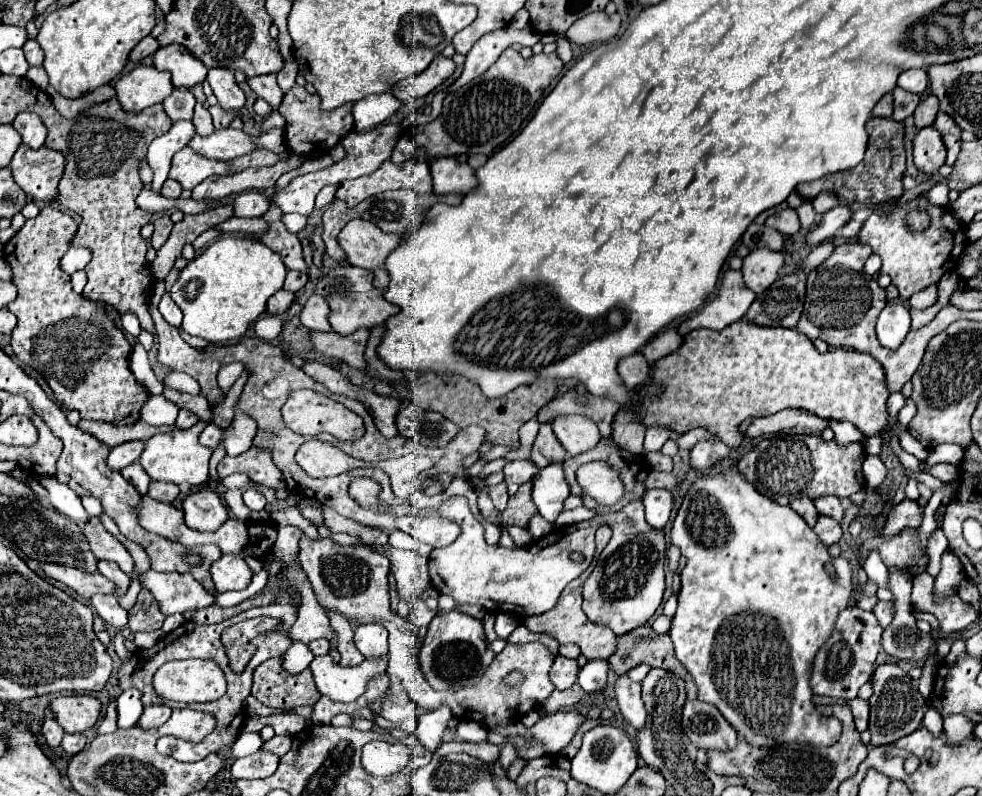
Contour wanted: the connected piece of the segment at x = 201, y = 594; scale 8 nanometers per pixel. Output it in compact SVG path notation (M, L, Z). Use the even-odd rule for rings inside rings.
M140 573L140 585L148 589L162 607L162 613L174 615L192 609L202 609L214 603L214 593L206 591L192 575L184 573Z

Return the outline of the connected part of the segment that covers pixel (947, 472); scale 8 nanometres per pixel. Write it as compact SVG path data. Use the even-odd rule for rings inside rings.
M948 463L937 464L927 472L940 479L942 482L952 482L957 478L956 467Z

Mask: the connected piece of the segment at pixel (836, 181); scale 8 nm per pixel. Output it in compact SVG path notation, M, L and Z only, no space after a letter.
M874 117L866 123L866 131L870 135L868 151L862 163L858 163L854 169L848 169L844 173L832 173L826 177L820 177L816 181L800 183L796 191L804 199L814 199L820 191L834 191L840 199L848 203L886 203L888 199L900 199L902 197L902 175L906 169L906 153L904 153L904 125L894 119L882 119Z

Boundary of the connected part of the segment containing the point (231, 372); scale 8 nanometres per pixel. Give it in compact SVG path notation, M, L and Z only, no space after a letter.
M234 362L223 366L217 375L218 385L223 392L223 396L216 400L215 406L222 404L235 381L240 377L244 370L244 364Z

